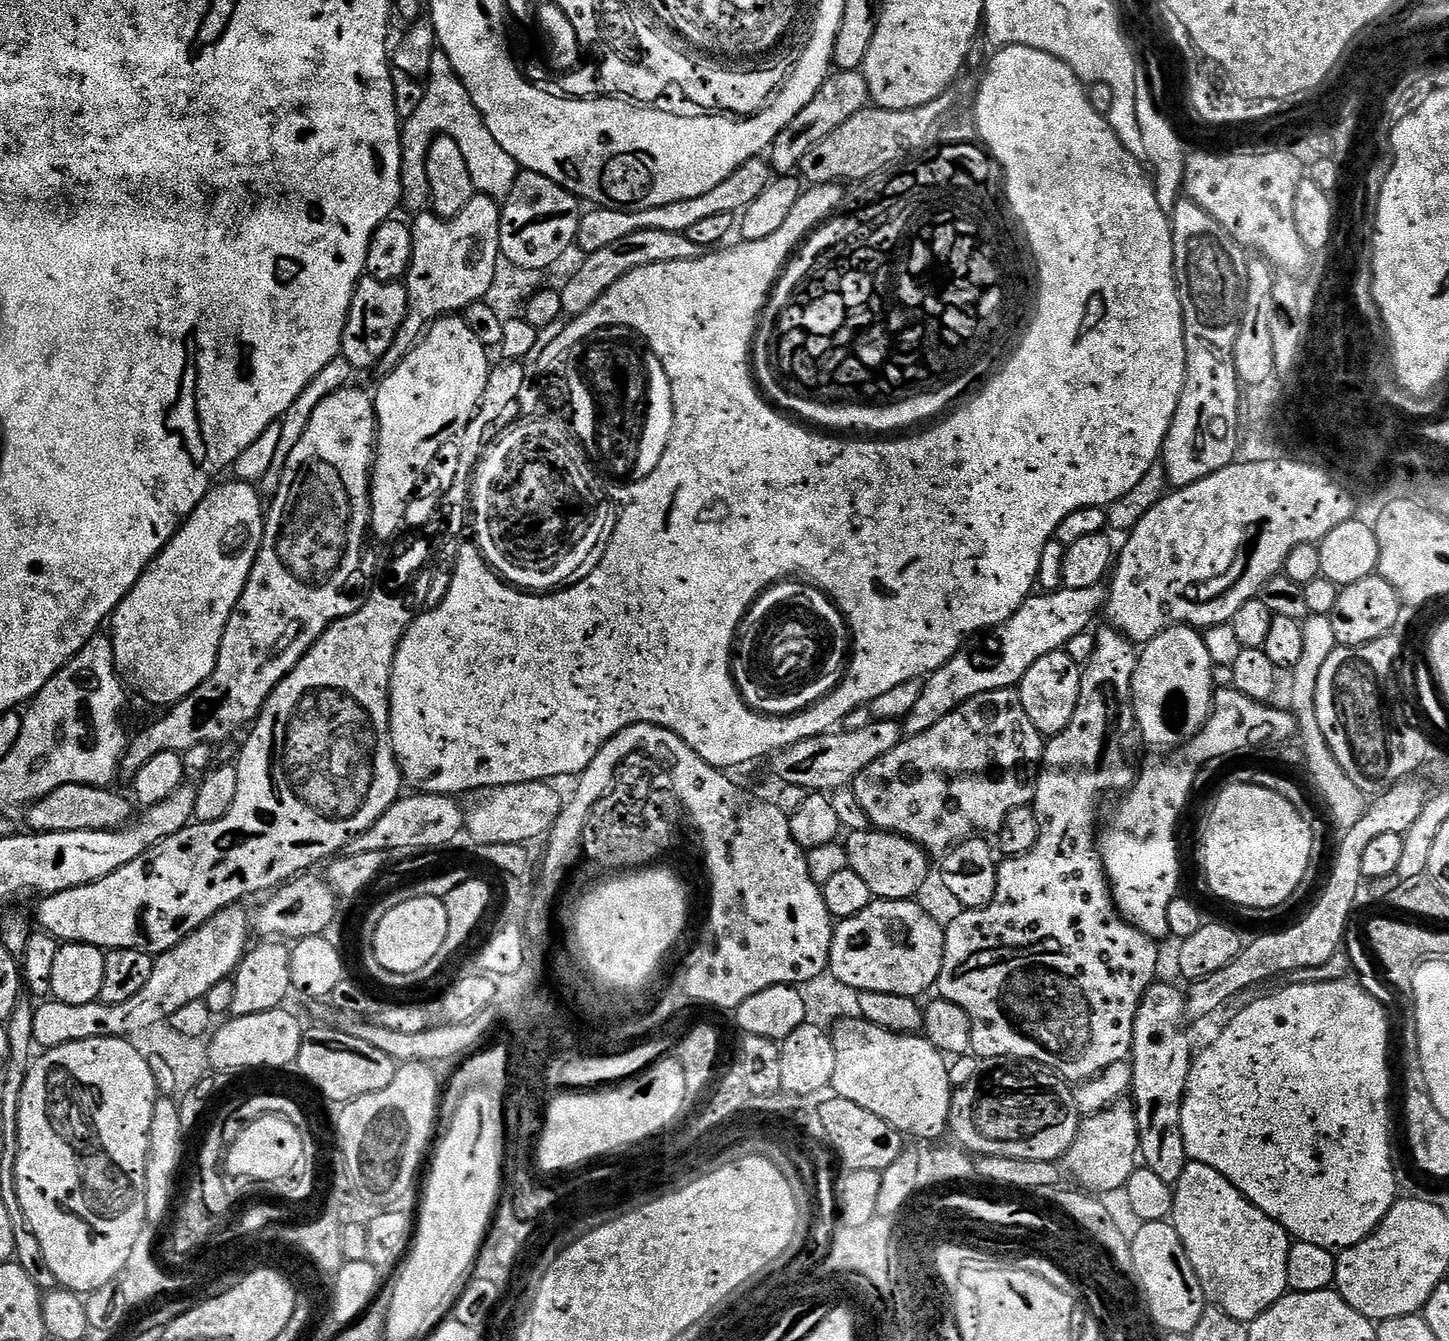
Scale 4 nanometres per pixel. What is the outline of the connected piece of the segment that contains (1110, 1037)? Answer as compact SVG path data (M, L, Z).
M1107 626L1096 634L1096 648L1091 660L1083 667L1080 678L1080 692L1078 706L1075 707L1074 717L1070 718L1068 726L1056 736L1051 737L1044 745L1044 753L1041 756L1041 766L1033 787L1032 807L1038 822L1038 838L1035 846L1022 856L1009 856L1001 859L998 864L998 886L991 903L985 908L966 908L958 914L953 921L946 925L944 933L944 965L940 971L938 992L941 997L957 1004L962 1011L968 1014L972 1020L972 1046L971 1051L979 1056L981 1061L988 1062L990 1058L1002 1058L1007 1052L1015 1048L1028 1048L1031 1044L1037 1044L1048 1056L1064 1063L1065 1077L1073 1081L1081 1082L1099 1076L1108 1067L1116 1062L1128 1060L1132 1051L1132 1039L1134 1038L1134 1022L1140 1009L1142 998L1152 987L1155 976L1155 967L1158 963L1158 944L1145 932L1140 932L1123 919L1116 911L1116 901L1112 899L1112 889L1108 873L1104 867L1103 853L1098 850L1096 842L1096 808L1102 798L1102 794L1110 792L1125 793L1135 787L1138 775L1135 769L1126 760L1123 752L1116 746L1112 747L1104 756L1106 740L1108 738L1108 726L1110 724L1110 708L1118 702L1118 718L1120 733L1128 736L1135 733L1136 712L1133 710L1132 682L1134 670L1137 669L1139 651L1135 643L1112 626Z

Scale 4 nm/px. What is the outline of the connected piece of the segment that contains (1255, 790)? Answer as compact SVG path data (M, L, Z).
M1237 782L1226 785L1212 804L1204 837L1200 840L1200 864L1214 895L1244 908L1276 908L1299 890L1312 860L1312 840L1314 834L1310 826L1306 826L1302 814L1298 814L1282 794L1274 794L1274 790L1262 786Z

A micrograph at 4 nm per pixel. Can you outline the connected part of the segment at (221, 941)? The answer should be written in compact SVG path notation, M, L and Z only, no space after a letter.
M243 903L231 904L228 908L218 910L201 928L194 930L178 946L166 950L152 961L150 982L130 998L130 1002L117 1004L83 1004L70 1006L61 1000L53 999L41 1003L41 1008L34 1011L33 1041L41 1049L58 1047L60 1044L80 1042L83 1039L96 1039L103 1036L131 1038L150 1026L158 1026L171 1021L174 1010L182 1010L186 1002L194 1002L207 997L218 982L229 979L235 973L245 952L250 947L250 912Z

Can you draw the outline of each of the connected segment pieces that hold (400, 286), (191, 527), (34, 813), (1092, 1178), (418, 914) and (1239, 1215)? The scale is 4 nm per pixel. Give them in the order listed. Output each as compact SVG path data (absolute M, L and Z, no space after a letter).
M371 278L361 279L354 290L352 305L348 311L348 321L344 327L344 337L340 343L341 353L356 370L375 369L376 364L390 350L396 340L402 322L408 313L408 289L403 283L387 284Z
M237 478L230 480L229 484L217 483L206 498L198 502L171 542L149 562L142 578L134 582L130 594L122 598L110 617L116 671L129 689L137 688L152 704L171 706L182 702L182 698L194 694L194 690L214 674L222 634L242 598L242 590L260 553L266 515L265 505L260 505L262 496L255 483L244 483Z
M67 784L58 786L50 794L46 794L43 800L37 800L27 809L29 829L32 832L69 832L70 830L94 830L95 832L112 832L115 828L125 827L133 819L134 804L127 795L119 796L112 792L111 787L95 788L89 784Z
M1121 1098L1111 1107L1104 1108L1096 1115L1085 1115L1080 1122L1080 1129L1070 1146L1066 1157L1066 1172L1069 1177L1077 1180L1081 1189L1092 1194L1104 1194L1102 1192L1118 1193L1125 1187L1127 1180L1137 1170L1140 1139L1138 1138L1138 1126L1136 1125L1136 1110L1133 1101Z
M421 894L410 898L410 902L394 906L394 910L390 910L390 914L378 922L372 949L386 970L394 974L414 974L438 954L446 936L447 916L443 899Z
M1193 1160L1184 1165L1182 1178L1174 1186L1173 1208L1170 1223L1182 1239L1186 1256L1202 1284L1205 1301L1222 1309L1230 1318L1245 1322L1257 1320L1274 1302L1278 1302L1289 1291L1286 1278L1286 1258L1290 1237L1281 1224L1274 1222L1262 1210L1246 1200L1241 1192L1225 1176L1210 1166Z

